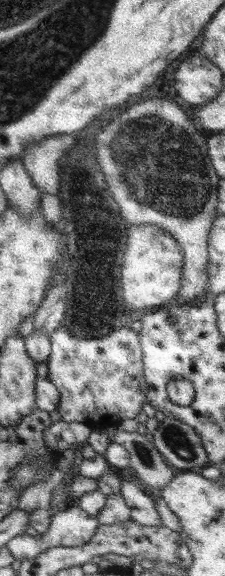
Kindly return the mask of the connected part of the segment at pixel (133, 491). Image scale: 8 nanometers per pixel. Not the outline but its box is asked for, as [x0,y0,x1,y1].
[121,475,162,526]

